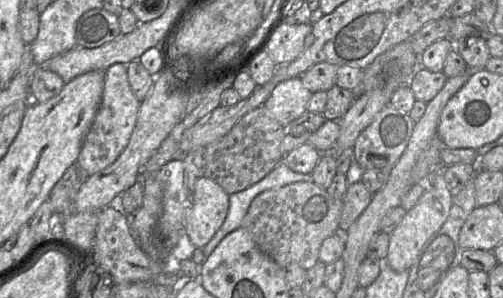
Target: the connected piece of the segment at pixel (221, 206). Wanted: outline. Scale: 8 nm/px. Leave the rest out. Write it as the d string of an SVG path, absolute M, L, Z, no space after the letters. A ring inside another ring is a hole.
M200 177L194 184L192 204L185 211L185 230L191 243L203 249L222 226L229 209L229 195L212 179Z

